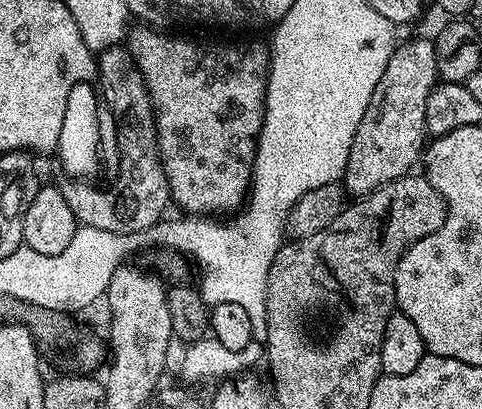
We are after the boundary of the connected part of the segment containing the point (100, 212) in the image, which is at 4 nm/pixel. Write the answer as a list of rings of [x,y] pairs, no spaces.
[[[126,47],[106,48],[97,56],[97,80],[111,91],[109,110],[115,119],[113,135],[119,143],[119,177],[112,188],[94,188],[83,178],[56,171],[54,187],[65,194],[65,202],[73,210],[80,225],[97,227],[113,232],[145,230],[158,220],[164,219],[163,212],[172,203],[171,187],[159,157],[159,139],[155,125],[155,111],[149,98],[149,90],[141,78],[141,70],[133,62]]]

